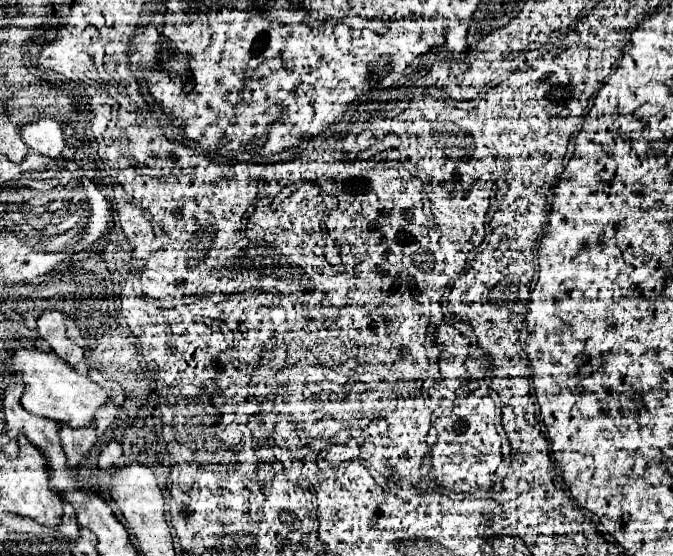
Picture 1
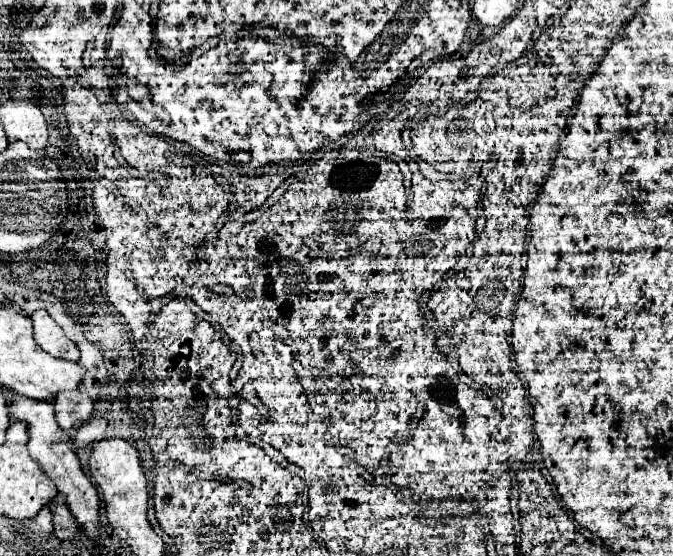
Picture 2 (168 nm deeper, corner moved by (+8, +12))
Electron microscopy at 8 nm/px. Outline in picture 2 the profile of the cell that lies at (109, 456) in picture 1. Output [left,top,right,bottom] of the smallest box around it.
[73,418,107,448]

